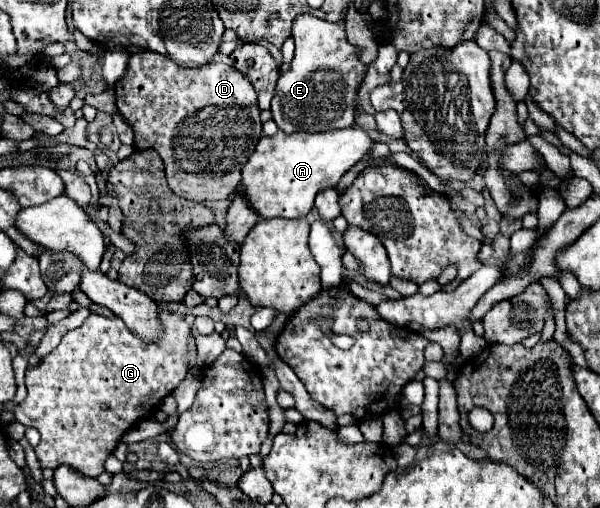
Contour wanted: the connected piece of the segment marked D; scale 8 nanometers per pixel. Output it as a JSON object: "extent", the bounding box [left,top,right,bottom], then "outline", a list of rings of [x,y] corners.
{"extent":[115,51,263,203],"outline":[[[137,51],[129,57],[129,63],[127,63],[127,71],[125,75],[121,77],[121,81],[115,83],[115,97],[117,97],[117,111],[119,115],[133,127],[133,135],[135,135],[135,141],[133,141],[133,149],[135,151],[145,151],[145,149],[155,149],[159,153],[159,157],[163,159],[165,163],[165,173],[167,173],[167,183],[171,187],[171,191],[183,199],[189,199],[189,201],[195,201],[195,203],[201,203],[201,201],[215,201],[215,199],[227,199],[239,185],[241,181],[241,169],[243,165],[247,163],[251,151],[255,149],[257,141],[263,137],[263,131],[261,131],[261,119],[259,119],[259,105],[257,105],[257,93],[255,93],[255,87],[249,83],[249,79],[239,73],[235,67],[231,65],[225,65],[225,63],[209,63],[207,67],[197,67],[197,69],[187,69],[187,67],[179,67],[173,59],[169,59],[167,55],[155,55],[151,51]]]}

